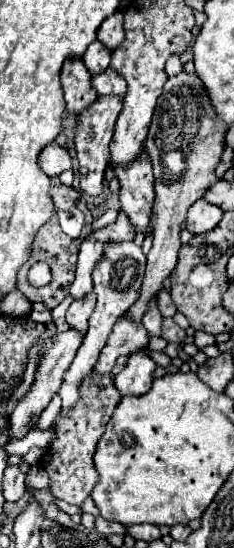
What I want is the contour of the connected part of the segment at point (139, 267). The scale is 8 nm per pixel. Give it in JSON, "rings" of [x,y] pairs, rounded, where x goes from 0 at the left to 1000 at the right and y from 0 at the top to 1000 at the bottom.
{"rings":[[[517,442],[500,449],[449,449],[449,471],[432,471],[432,478],[415,478],[415,485],[397,489],[397,526],[415,533],[415,558],[380,580],[380,602],[355,620],[355,631],[338,635],[303,672],[286,675],[269,690],[269,704],[252,712],[252,723],[269,726],[269,745],[278,745],[269,752],[286,752],[338,730],[338,701],[355,686],[380,682],[397,668],[415,664],[423,642],[449,631],[500,580],[534,573],[534,566],[551,566],[568,551],[585,551],[611,504],[620,504],[620,464],[577,442]]]}

